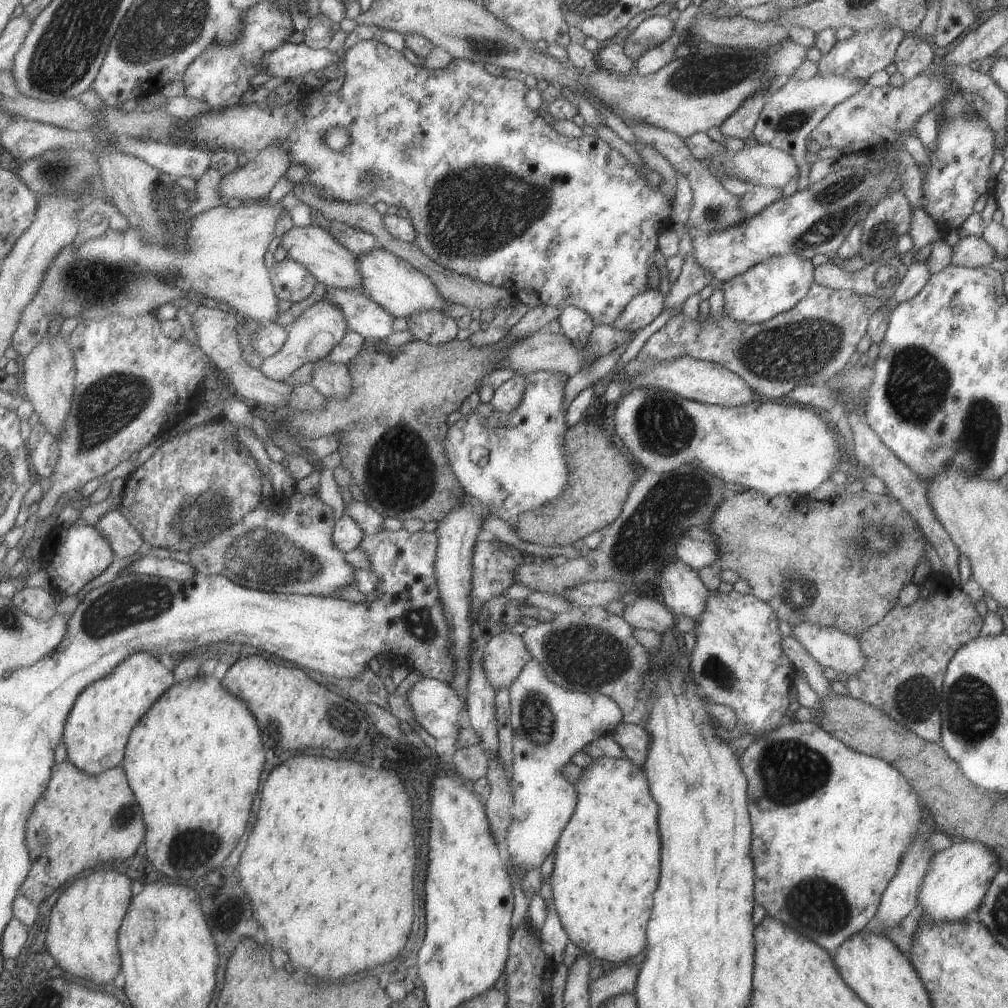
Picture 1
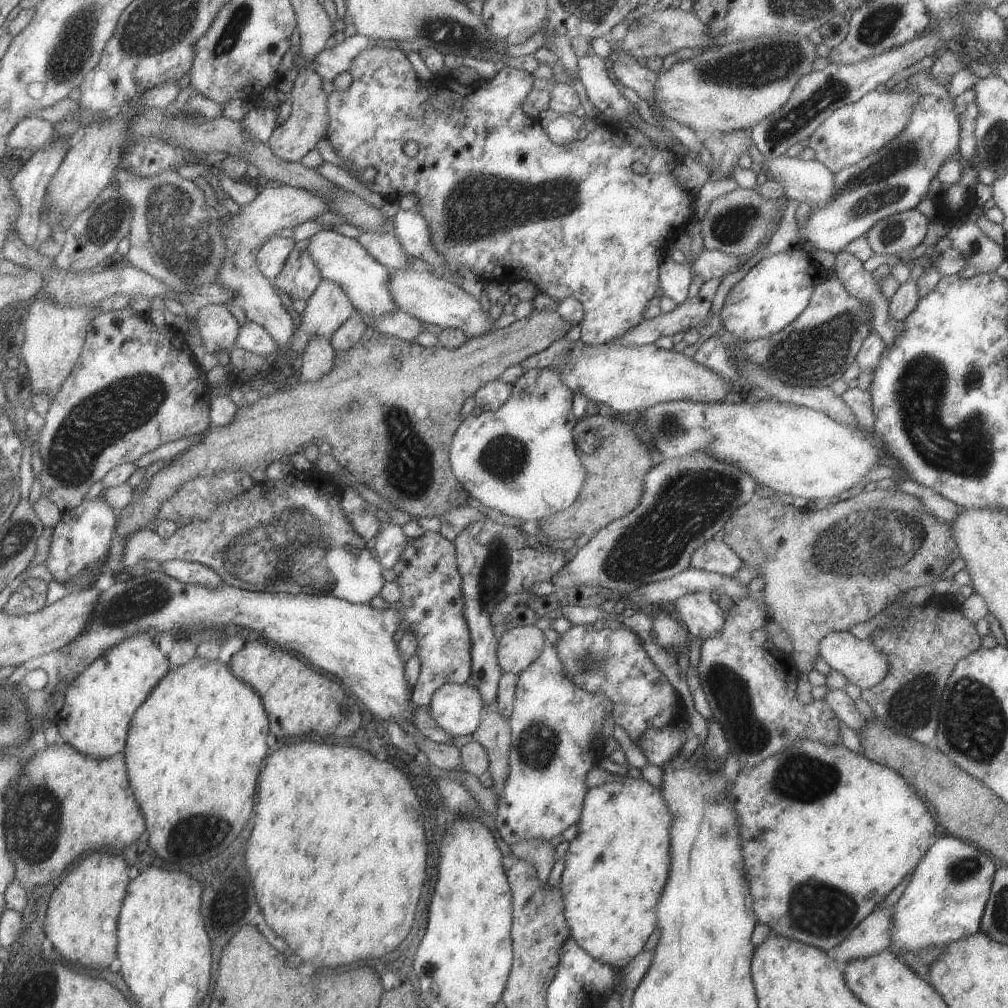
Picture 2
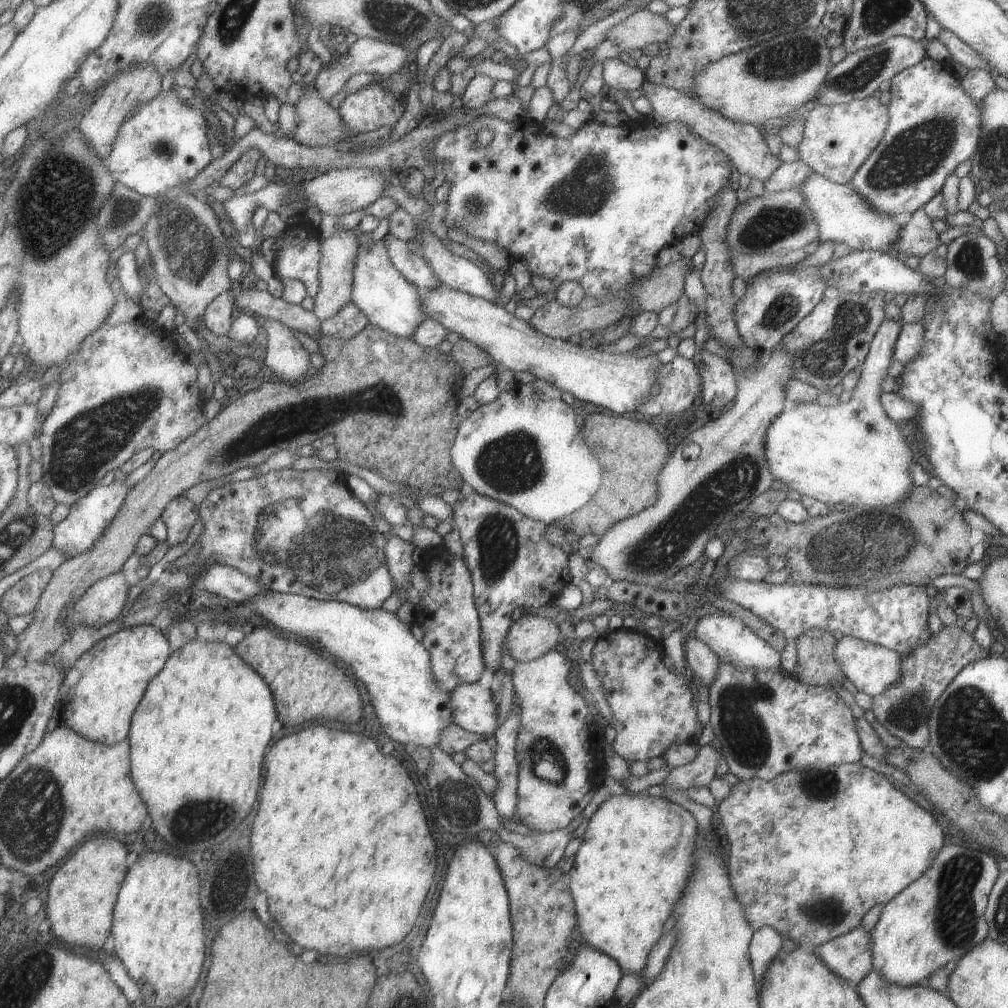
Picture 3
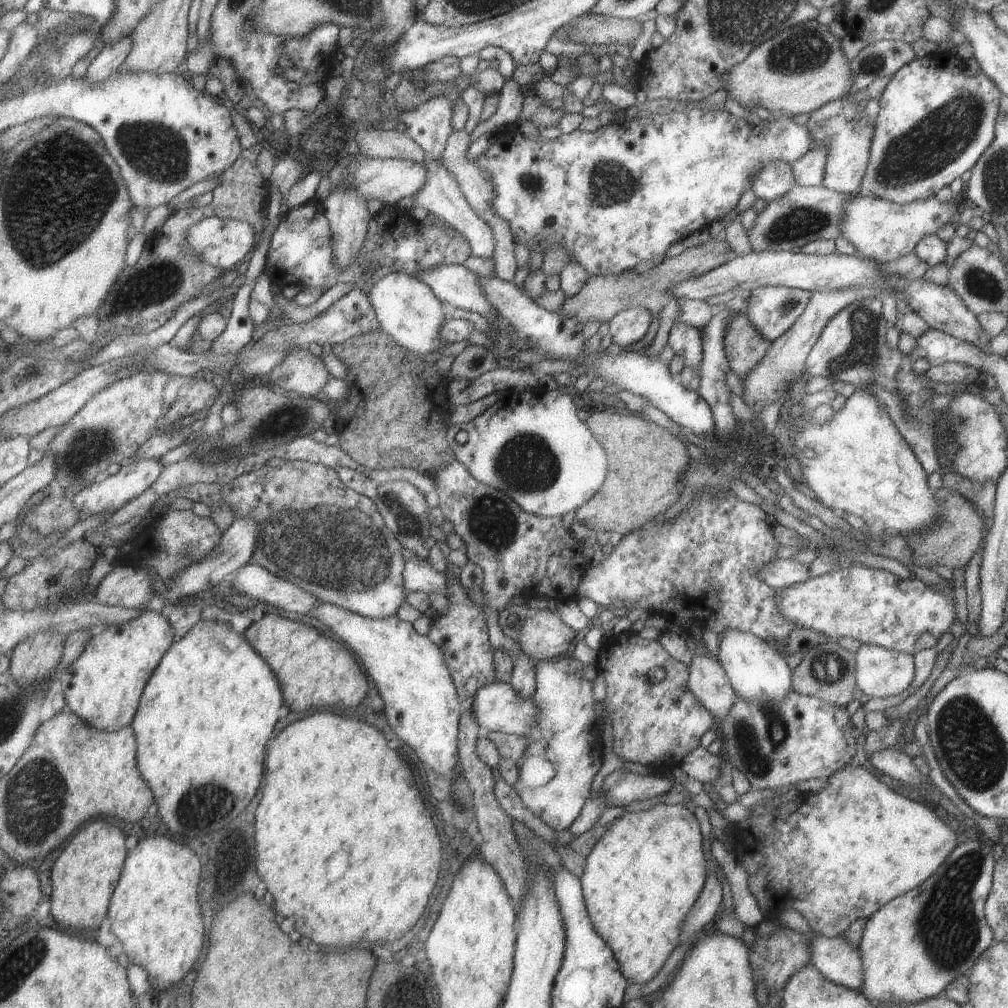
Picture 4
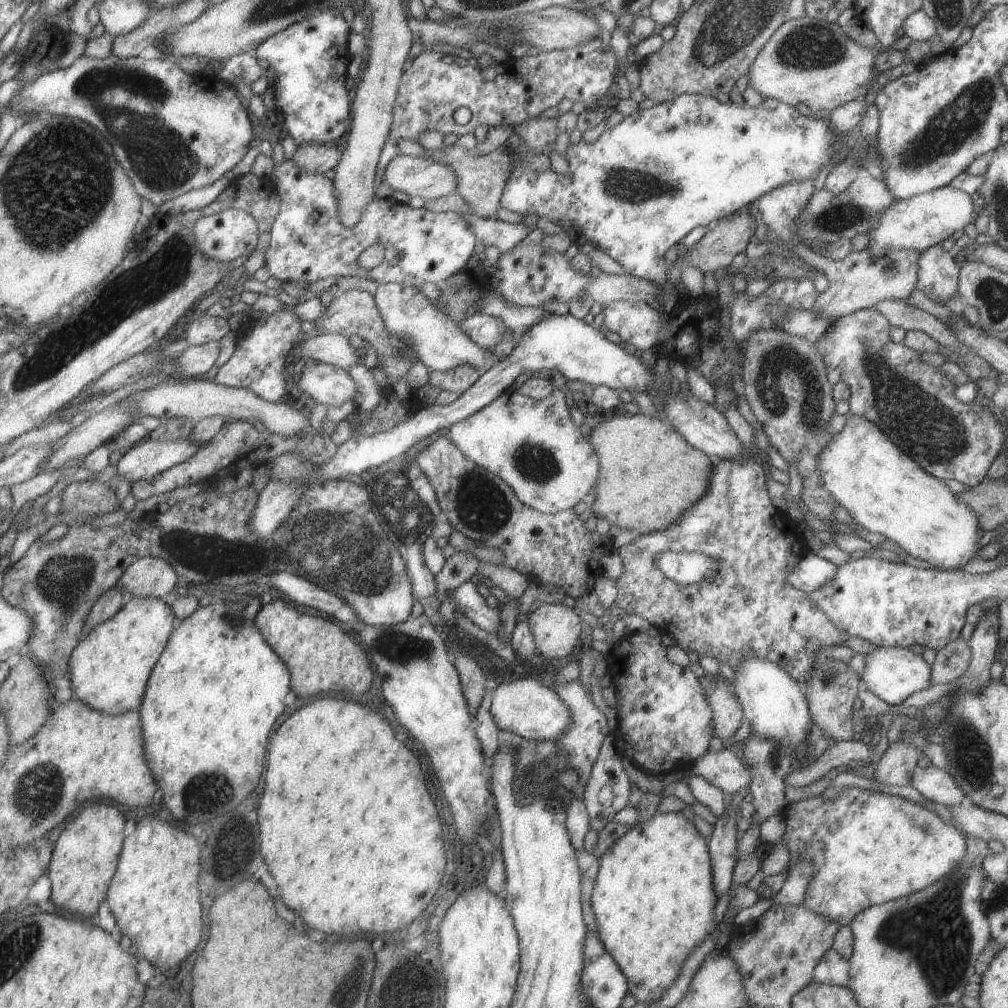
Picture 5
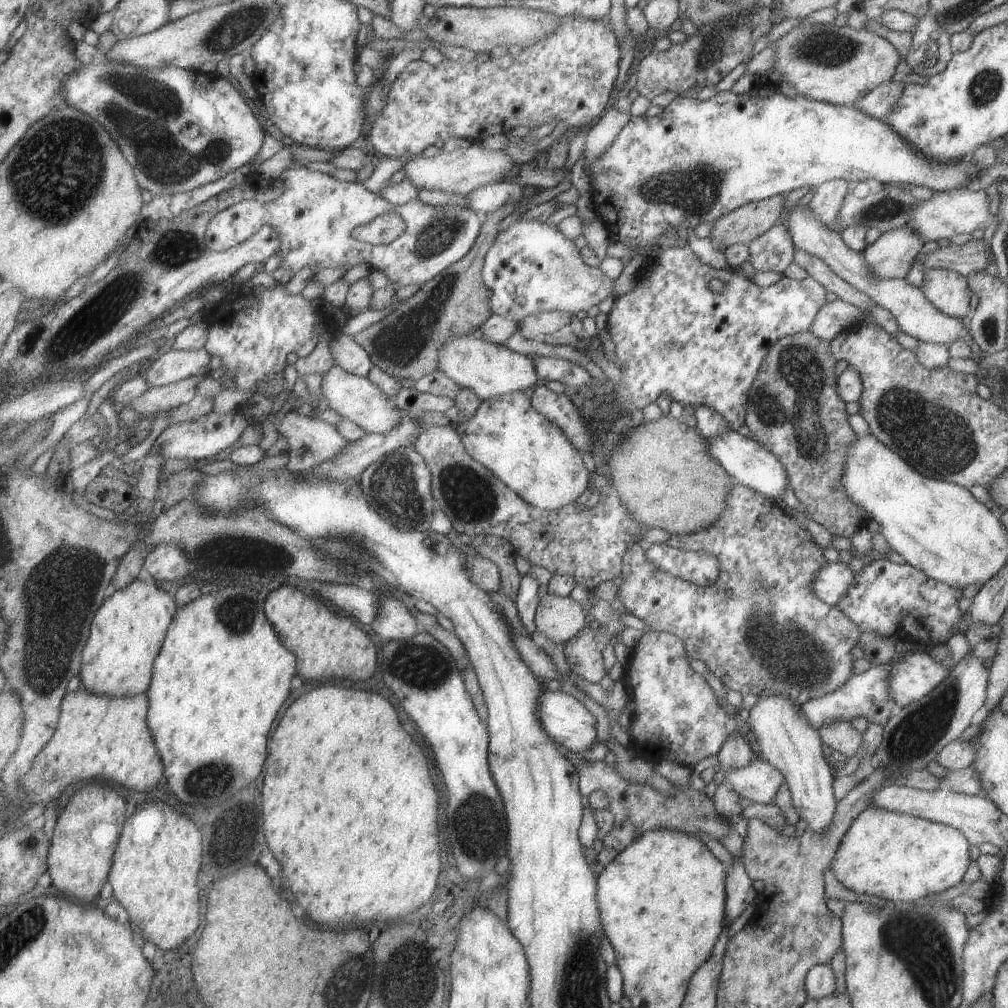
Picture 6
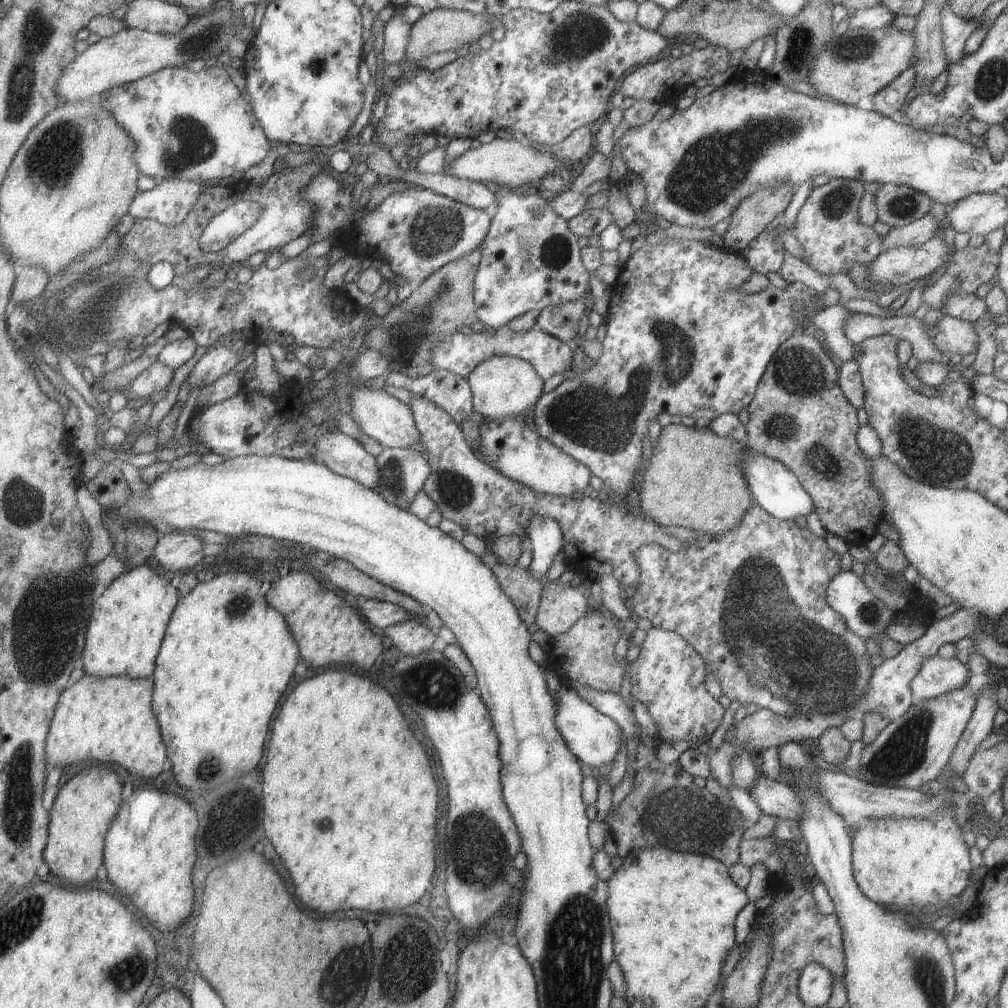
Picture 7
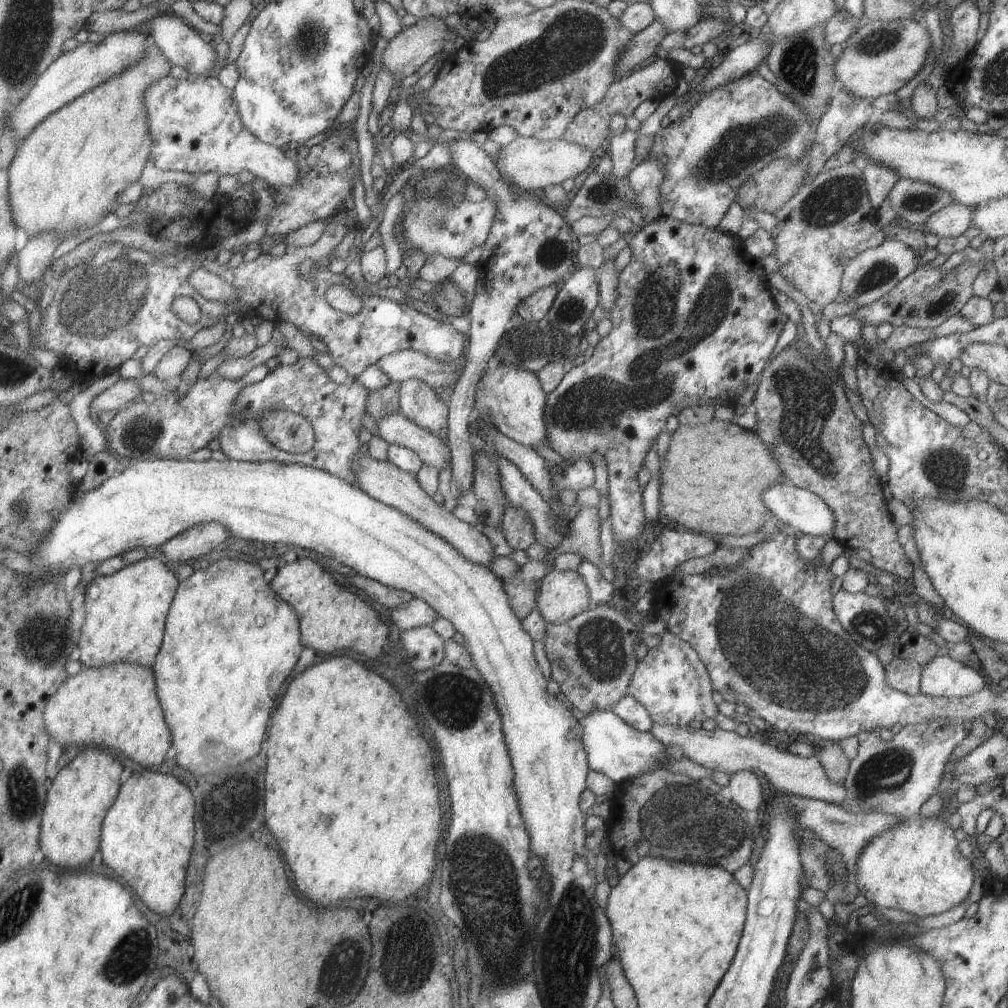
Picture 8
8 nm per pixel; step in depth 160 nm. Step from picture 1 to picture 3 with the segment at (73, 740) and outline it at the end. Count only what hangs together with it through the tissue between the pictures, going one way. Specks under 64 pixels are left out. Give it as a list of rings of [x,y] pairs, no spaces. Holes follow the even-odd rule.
[[[156,623],[122,628],[95,643],[75,662],[60,690],[66,726],[98,743],[114,745],[130,737],[132,718],[149,683],[165,668],[174,650]]]

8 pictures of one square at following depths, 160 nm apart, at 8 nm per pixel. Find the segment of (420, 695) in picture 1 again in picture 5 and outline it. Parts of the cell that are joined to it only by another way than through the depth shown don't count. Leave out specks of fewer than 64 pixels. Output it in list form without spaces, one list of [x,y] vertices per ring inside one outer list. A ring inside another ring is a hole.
[[[535,675],[501,682],[492,685],[490,689],[489,714],[501,732],[505,731],[527,740],[553,741],[570,725],[568,707],[550,688],[541,684]]]

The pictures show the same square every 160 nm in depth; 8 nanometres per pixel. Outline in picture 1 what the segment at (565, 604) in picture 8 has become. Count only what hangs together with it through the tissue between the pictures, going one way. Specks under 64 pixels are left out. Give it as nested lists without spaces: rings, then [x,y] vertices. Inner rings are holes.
[[[508,630],[492,636],[481,652],[483,672],[495,692],[507,688],[530,659],[521,637]]]

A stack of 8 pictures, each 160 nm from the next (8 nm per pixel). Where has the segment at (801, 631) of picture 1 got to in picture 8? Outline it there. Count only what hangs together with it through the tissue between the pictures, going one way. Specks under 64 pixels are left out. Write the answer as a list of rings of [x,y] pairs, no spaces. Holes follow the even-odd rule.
[[[945,652],[926,662],[920,672],[922,695],[961,698],[984,688],[980,672],[955,661]]]

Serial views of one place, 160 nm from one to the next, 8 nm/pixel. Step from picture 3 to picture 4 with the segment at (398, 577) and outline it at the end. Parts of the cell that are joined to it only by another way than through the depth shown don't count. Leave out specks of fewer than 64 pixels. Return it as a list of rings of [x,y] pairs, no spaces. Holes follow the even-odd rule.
[[[402,547],[400,553],[403,557],[404,596],[407,596],[409,592],[426,593],[434,590],[443,591],[446,596],[445,572],[435,572],[435,567],[428,564],[425,559],[419,558],[408,548]]]

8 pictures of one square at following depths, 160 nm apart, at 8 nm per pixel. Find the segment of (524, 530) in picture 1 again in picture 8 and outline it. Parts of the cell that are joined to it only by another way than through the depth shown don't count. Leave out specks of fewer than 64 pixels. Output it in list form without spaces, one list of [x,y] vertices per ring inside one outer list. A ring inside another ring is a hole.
[[[715,419],[694,427],[679,424],[670,434],[668,449],[660,460],[658,474],[658,512],[675,522],[678,528],[694,533],[707,533],[710,536],[741,536],[771,524],[772,512],[763,504],[761,493],[769,485],[782,482],[785,477],[766,444],[755,433],[739,428],[727,420]]]

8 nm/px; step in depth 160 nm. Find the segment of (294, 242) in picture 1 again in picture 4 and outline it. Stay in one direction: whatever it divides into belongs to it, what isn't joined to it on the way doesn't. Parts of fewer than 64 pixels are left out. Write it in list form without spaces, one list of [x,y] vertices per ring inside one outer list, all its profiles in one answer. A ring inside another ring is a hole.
[[[391,272],[372,282],[366,293],[372,304],[379,329],[388,334],[399,346],[417,355],[437,353],[439,356],[447,343],[438,335],[439,327],[445,320],[441,313],[440,301],[431,289],[414,276]]]

